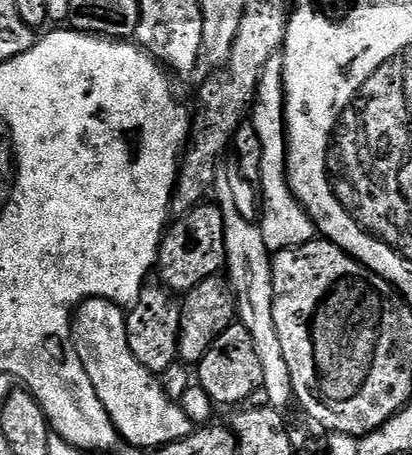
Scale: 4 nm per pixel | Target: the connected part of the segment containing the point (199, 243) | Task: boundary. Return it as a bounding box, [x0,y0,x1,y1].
[155,201,225,292]

